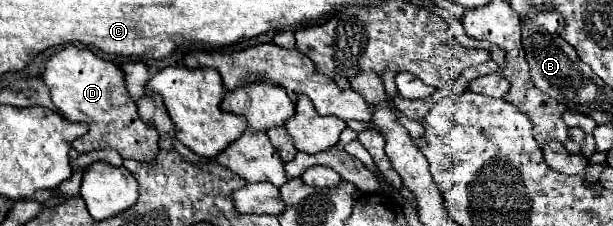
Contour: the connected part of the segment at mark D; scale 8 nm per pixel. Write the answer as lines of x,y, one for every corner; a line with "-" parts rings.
66,46
64,50
54,52
44,62
42,80
50,88
52,102
64,118
86,122
90,126
90,130
84,136
72,142
72,148
78,154
114,148
122,158
134,158
146,162
152,162
152,158
158,154
160,136
156,134
156,128
146,126
140,120
136,104
128,98
124,86
124,74
116,64
96,56
88,48

